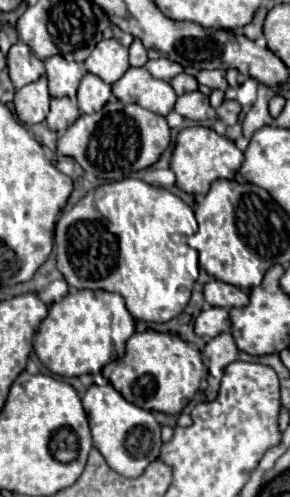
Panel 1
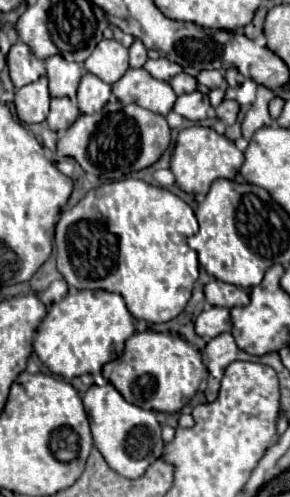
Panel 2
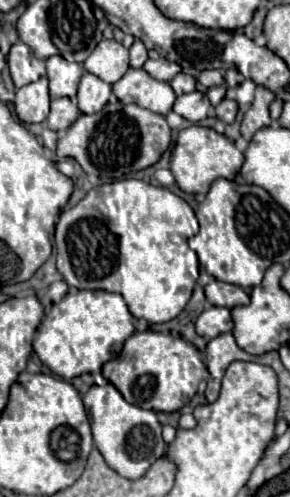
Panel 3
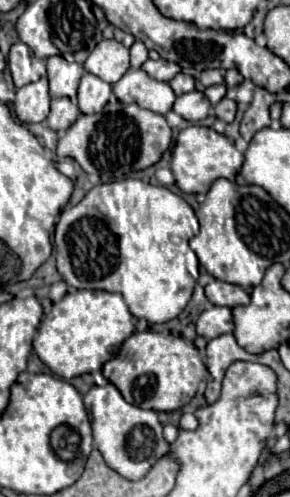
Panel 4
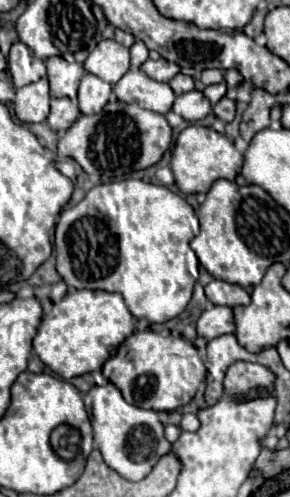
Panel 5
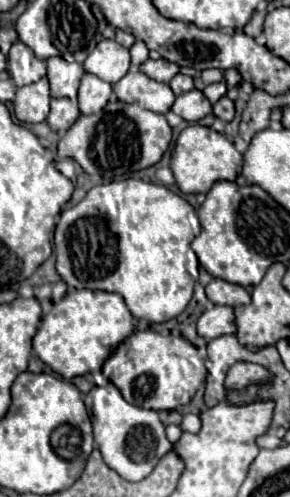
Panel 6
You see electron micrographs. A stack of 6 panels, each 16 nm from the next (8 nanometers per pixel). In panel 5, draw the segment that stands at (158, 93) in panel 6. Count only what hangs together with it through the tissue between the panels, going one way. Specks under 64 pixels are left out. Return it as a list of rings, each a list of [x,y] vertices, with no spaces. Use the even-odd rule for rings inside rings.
[[[128,70],[112,86],[112,90],[120,102],[126,102],[126,104],[136,102],[142,108],[158,112],[158,114],[166,114],[176,100],[172,88],[166,82],[156,82],[144,76],[144,72],[140,70]]]

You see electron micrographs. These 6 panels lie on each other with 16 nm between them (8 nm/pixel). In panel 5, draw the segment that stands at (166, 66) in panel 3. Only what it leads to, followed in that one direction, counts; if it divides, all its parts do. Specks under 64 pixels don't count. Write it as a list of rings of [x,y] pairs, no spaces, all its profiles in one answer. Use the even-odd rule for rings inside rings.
[[[160,58],[160,60],[146,60],[140,66],[140,70],[146,72],[150,78],[154,78],[158,82],[170,82],[180,72],[180,66],[164,60],[164,58]]]

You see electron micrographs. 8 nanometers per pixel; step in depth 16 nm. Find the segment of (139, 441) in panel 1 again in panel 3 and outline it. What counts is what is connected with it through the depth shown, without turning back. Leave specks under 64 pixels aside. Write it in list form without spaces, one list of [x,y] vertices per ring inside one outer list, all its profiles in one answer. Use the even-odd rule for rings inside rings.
[[[112,384],[92,386],[84,394],[84,406],[90,416],[94,446],[104,456],[106,464],[120,476],[128,480],[138,480],[158,458],[164,456],[168,444],[162,438],[162,424],[158,422],[154,410],[144,410],[128,404]]]

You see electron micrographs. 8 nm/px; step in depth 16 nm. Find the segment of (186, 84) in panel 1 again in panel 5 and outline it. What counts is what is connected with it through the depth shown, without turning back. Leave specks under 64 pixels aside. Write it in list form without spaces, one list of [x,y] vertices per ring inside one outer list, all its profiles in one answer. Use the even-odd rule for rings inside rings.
[[[176,74],[168,84],[170,84],[170,88],[174,90],[176,96],[194,90],[194,80],[192,80],[192,76],[184,76],[184,74]]]

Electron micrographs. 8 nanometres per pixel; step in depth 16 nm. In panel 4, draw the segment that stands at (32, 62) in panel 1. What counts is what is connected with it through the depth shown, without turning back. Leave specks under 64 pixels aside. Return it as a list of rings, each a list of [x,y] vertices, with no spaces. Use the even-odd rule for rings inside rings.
[[[22,42],[12,44],[10,54],[8,54],[8,70],[12,74],[16,88],[22,88],[22,86],[32,84],[32,82],[40,80],[42,76],[46,76],[44,60],[36,58],[32,54],[32,50]]]

